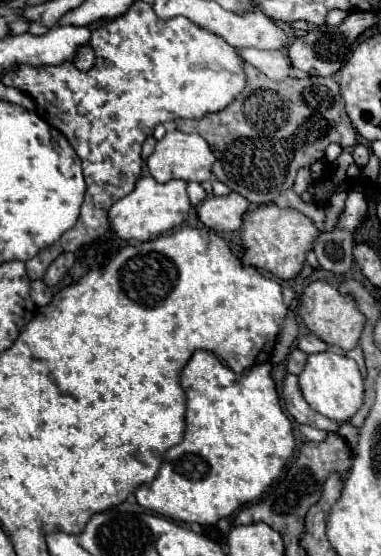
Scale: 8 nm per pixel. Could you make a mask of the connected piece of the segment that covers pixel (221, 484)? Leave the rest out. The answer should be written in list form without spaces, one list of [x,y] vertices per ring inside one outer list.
[[[196,351],[180,373],[180,385],[186,393],[186,433],[184,439],[164,453],[158,477],[136,489],[136,501],[178,523],[216,525],[218,519],[234,515],[244,503],[258,499],[294,453],[292,423],[282,413],[276,385],[272,381],[272,365],[260,363],[236,375],[218,357],[208,351]]]

